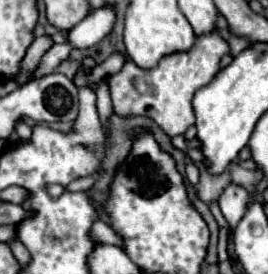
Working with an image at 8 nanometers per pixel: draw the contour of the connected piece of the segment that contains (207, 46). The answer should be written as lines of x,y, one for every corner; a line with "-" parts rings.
214,31
210,35
202,35
202,39
196,39
190,51
168,55
154,69
140,69
134,67
132,61
126,61
116,75
106,77
114,113
118,117
144,115
150,117
166,135
182,135
190,125
194,125
194,111
190,107
194,93
214,79
220,71
220,59
224,53
228,53
228,43
218,31

